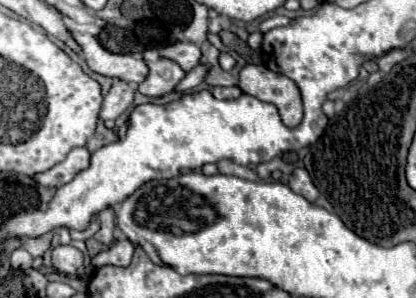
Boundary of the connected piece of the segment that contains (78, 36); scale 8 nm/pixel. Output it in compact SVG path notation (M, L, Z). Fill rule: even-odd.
M71 31L71 37L75 37L75 43L81 47L91 71L133 83L141 83L147 77L147 63L139 55L111 53L101 45L99 37L89 33Z

